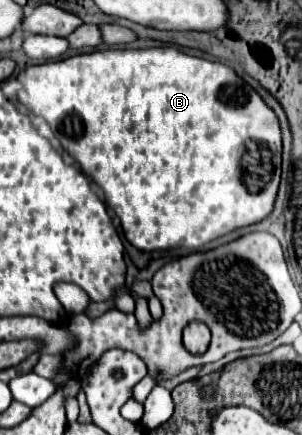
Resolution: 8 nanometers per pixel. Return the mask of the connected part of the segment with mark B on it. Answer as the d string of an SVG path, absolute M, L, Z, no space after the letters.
M175 47L109 49L109 51L95 51L89 55L75 55L75 57L63 59L63 61L55 61L55 63L33 65L33 67L25 69L23 73L19 73L17 79L19 79L19 83L23 83L23 89L19 91L19 101L31 113L43 117L49 123L49 127L53 129L61 147L65 147L69 151L69 155L81 165L83 173L93 177L93 181L97 181L97 185L105 191L107 203L121 219L123 233L133 247L137 247L141 251L157 251L157 249L173 249L173 247L187 247L187 249L199 251L203 245L207 245L235 229L255 225L273 213L277 193L249 193L241 181L239 163L241 163L247 139L259 139L259 141L267 141L269 145L283 147L279 119L273 113L273 109L263 101L263 97L249 83L245 83L229 65L219 63L219 61L191 57L191 55L177 51Z

